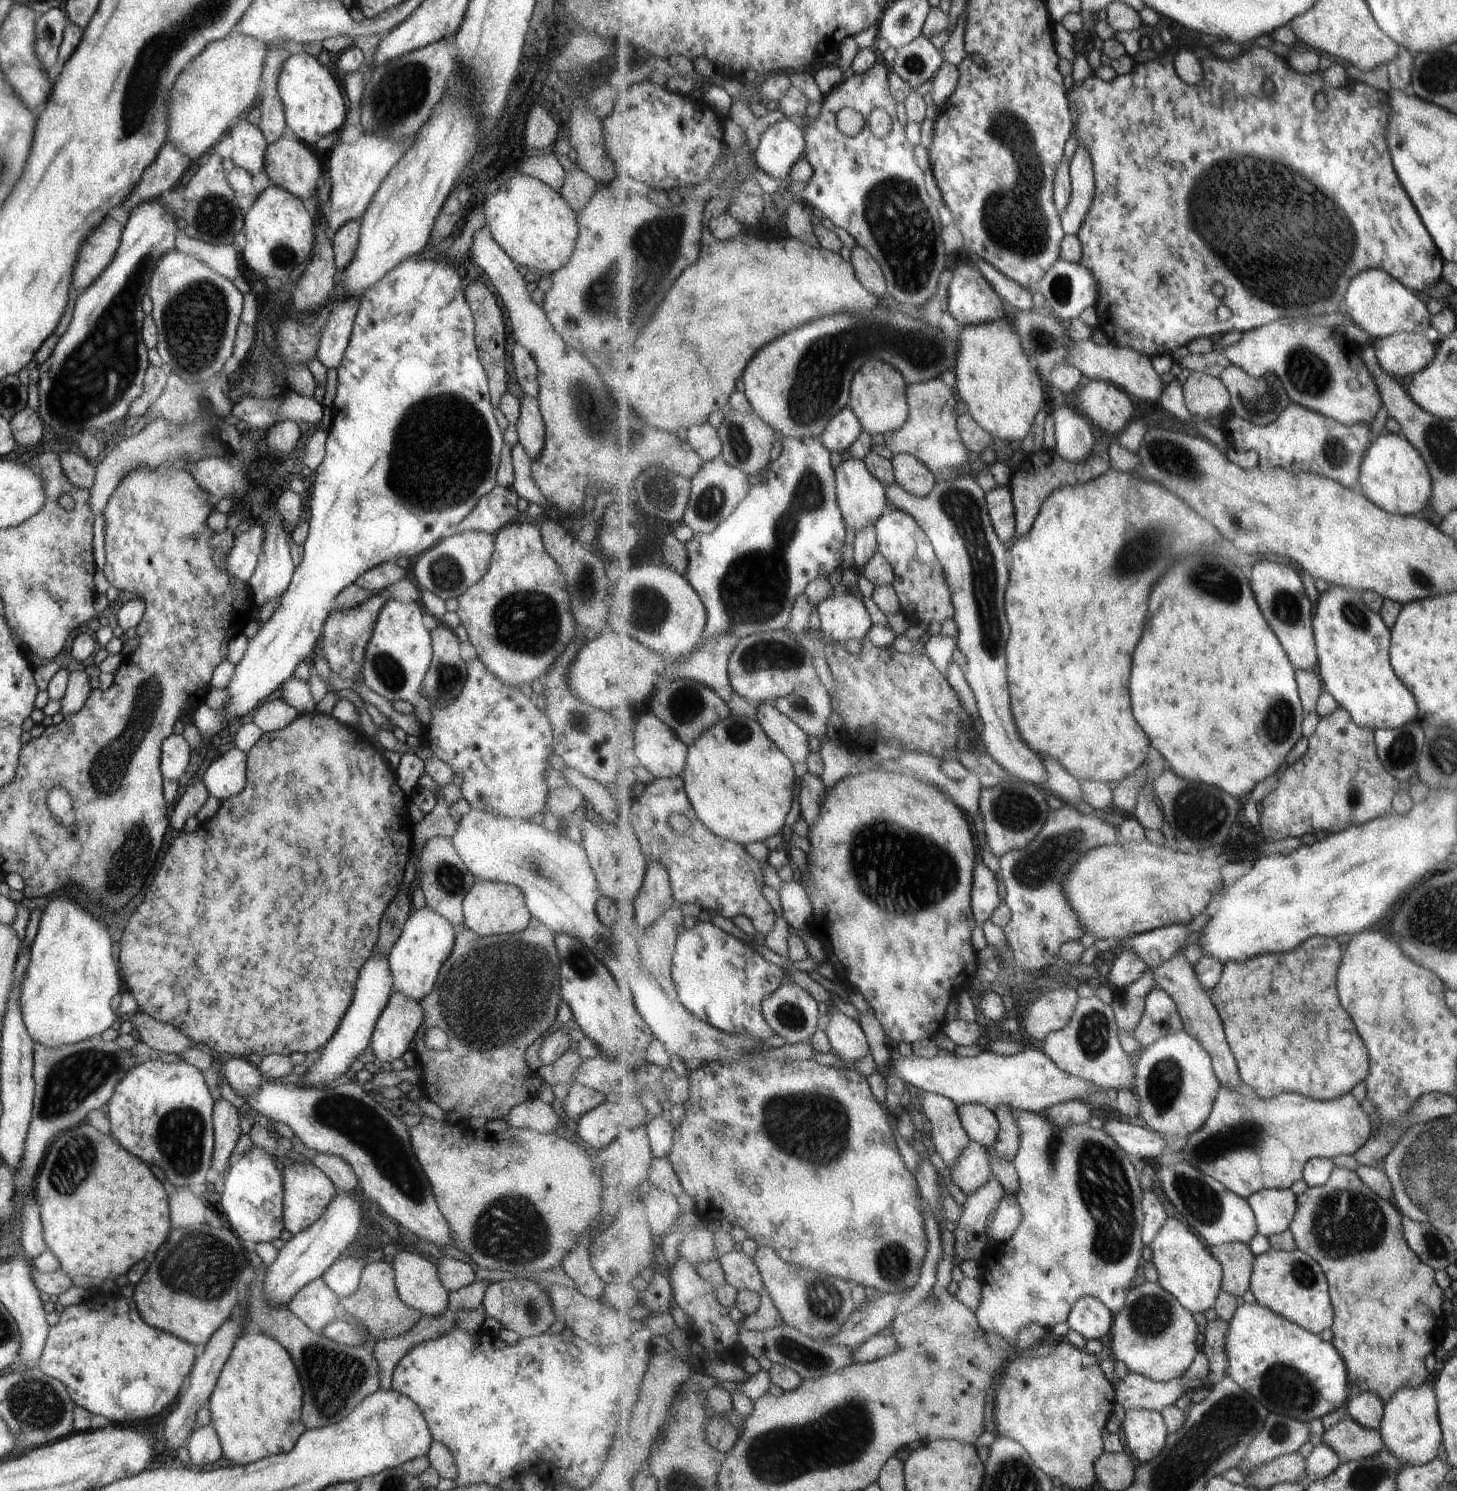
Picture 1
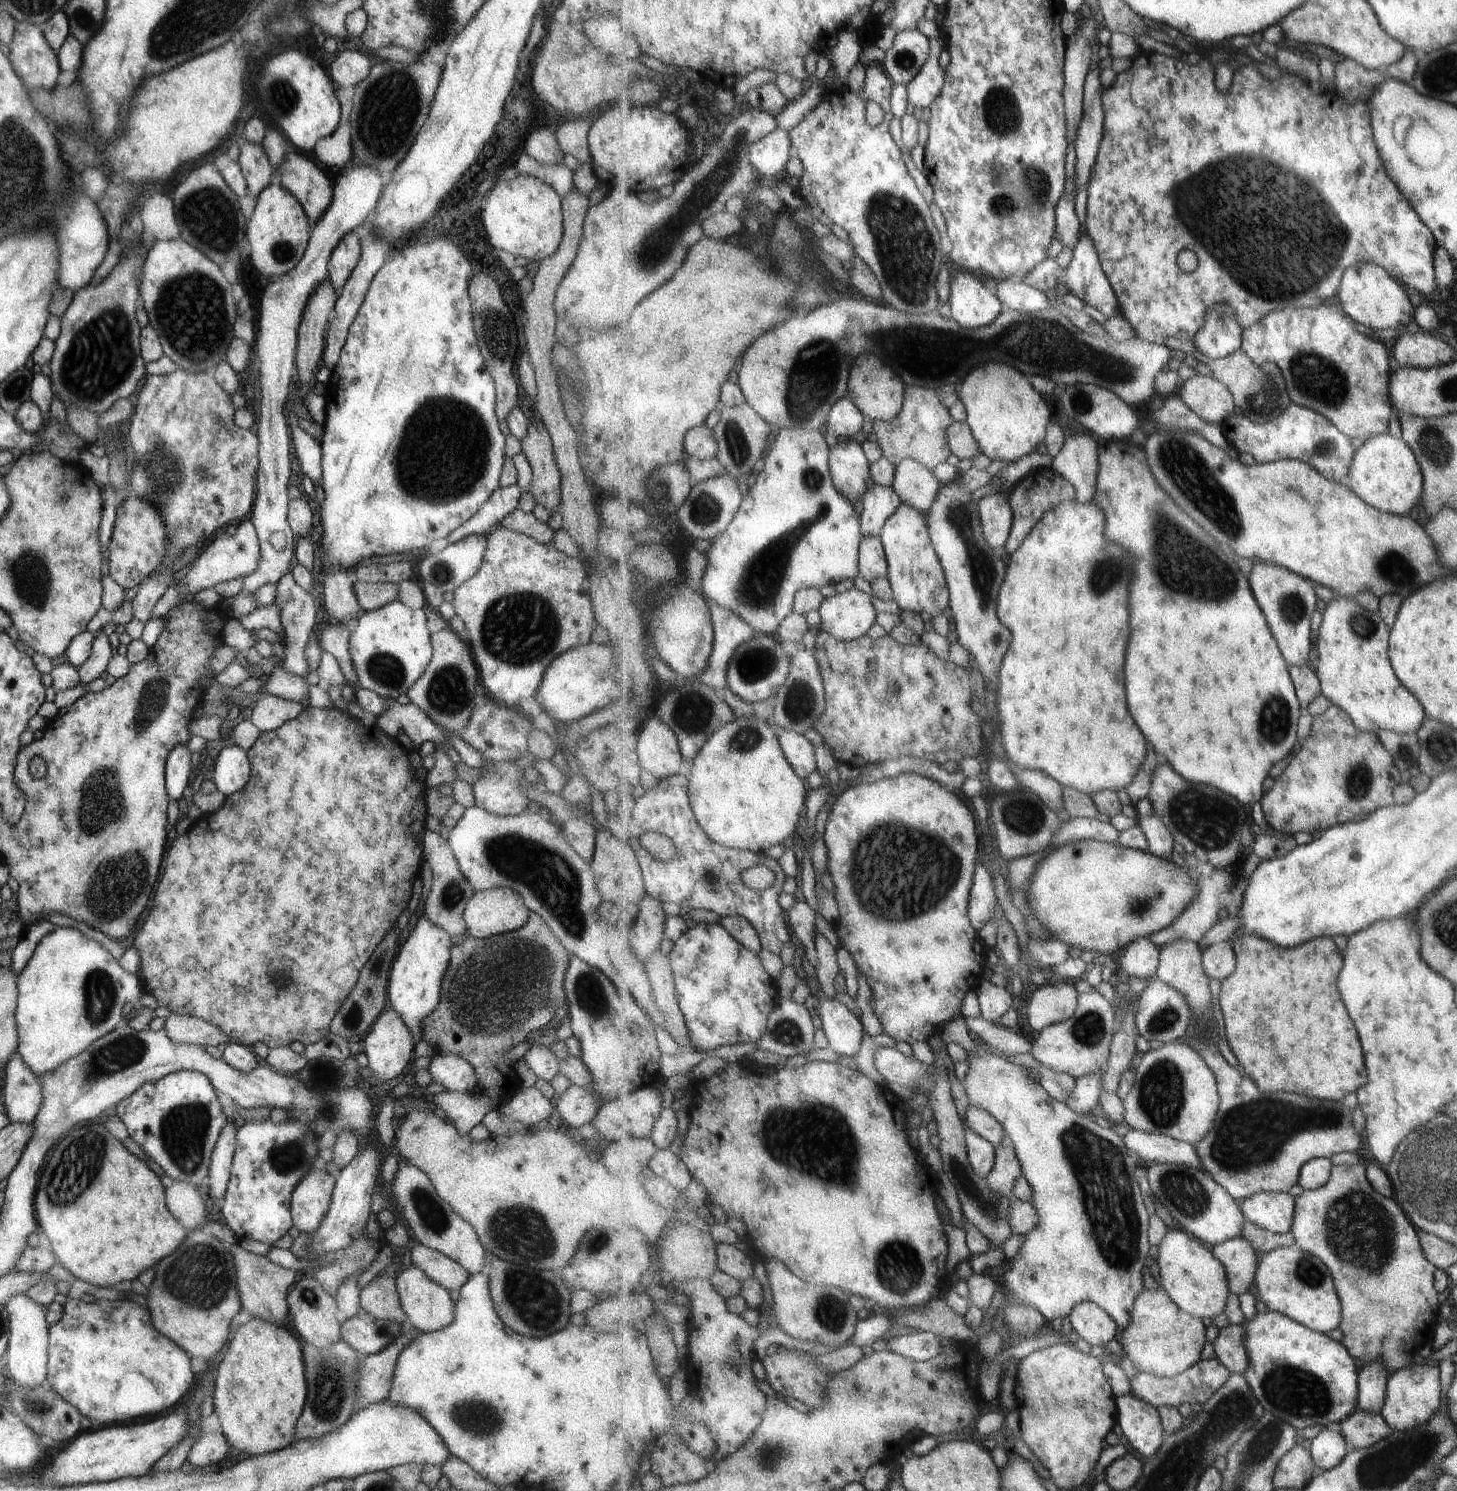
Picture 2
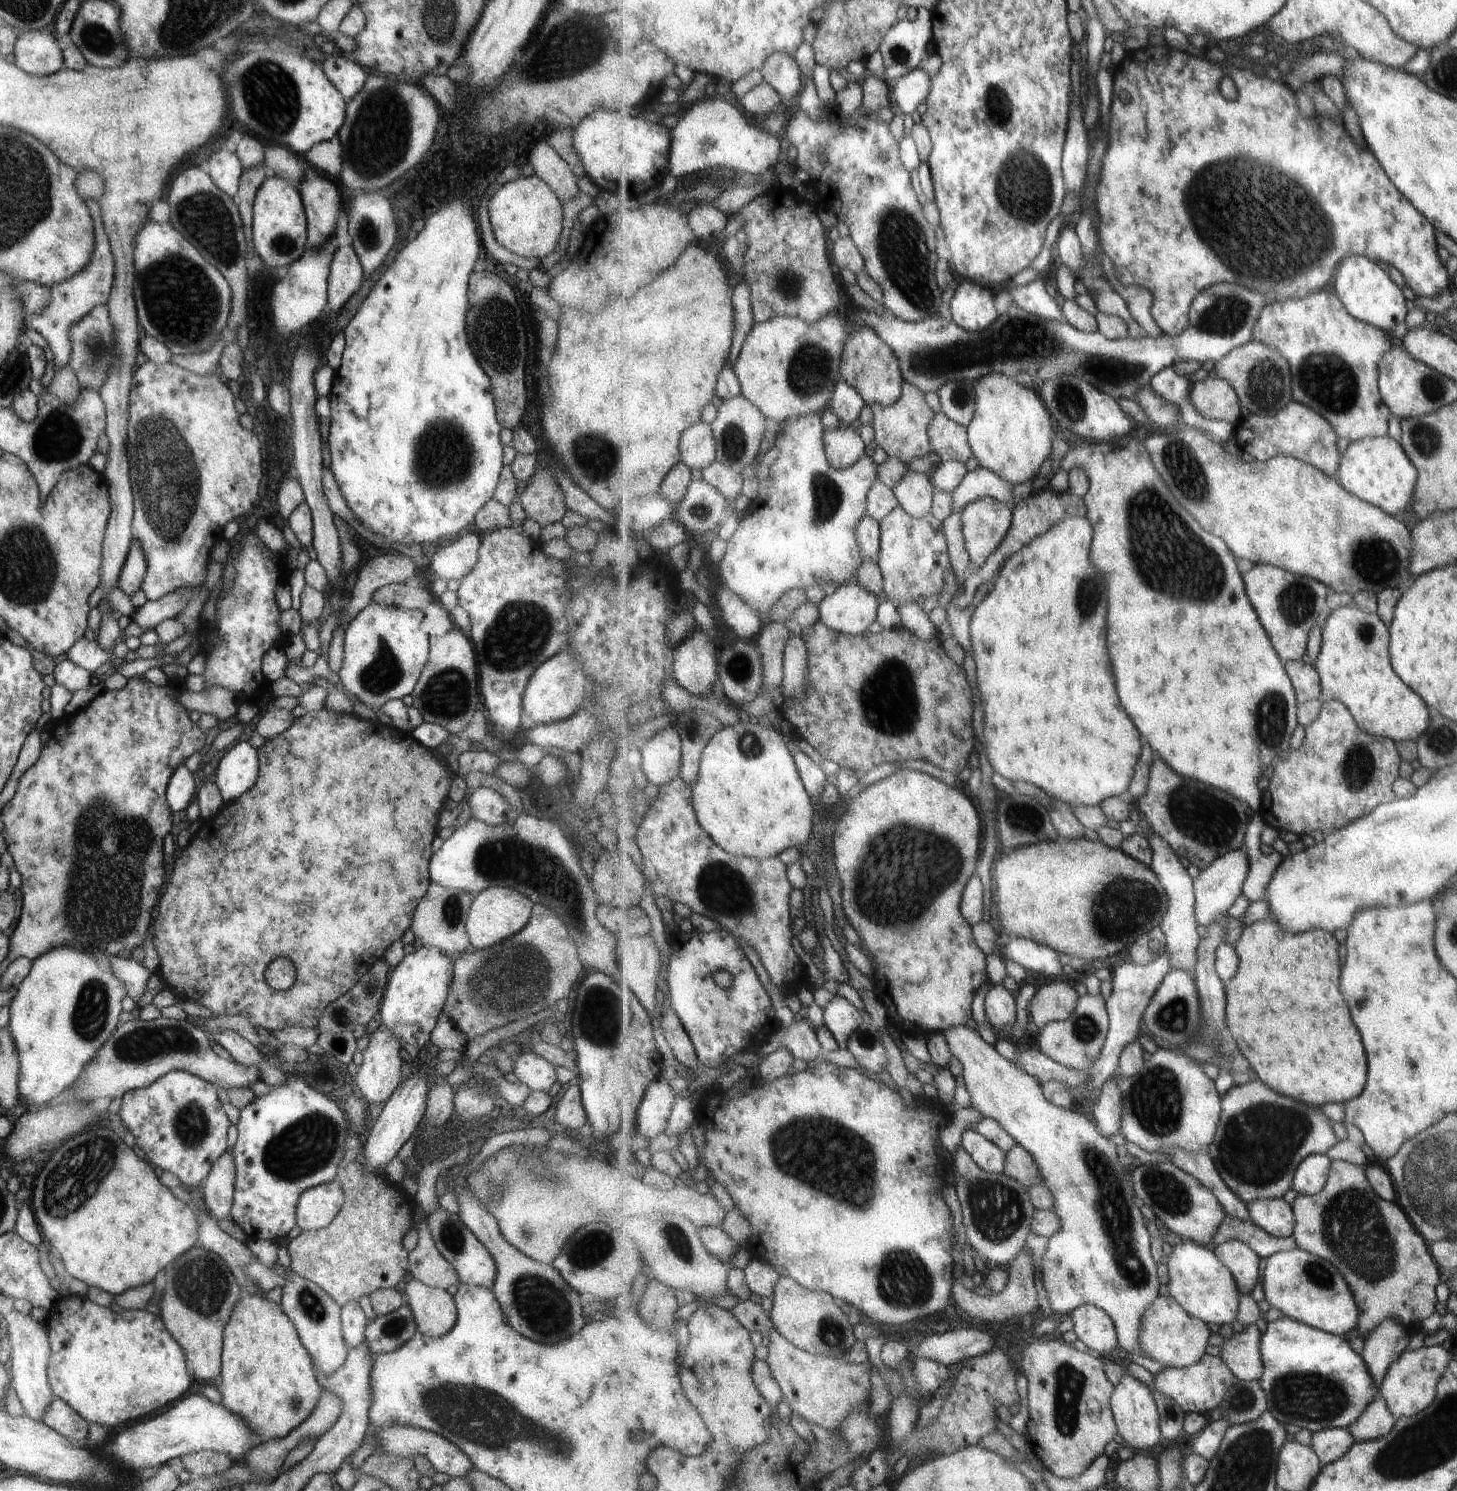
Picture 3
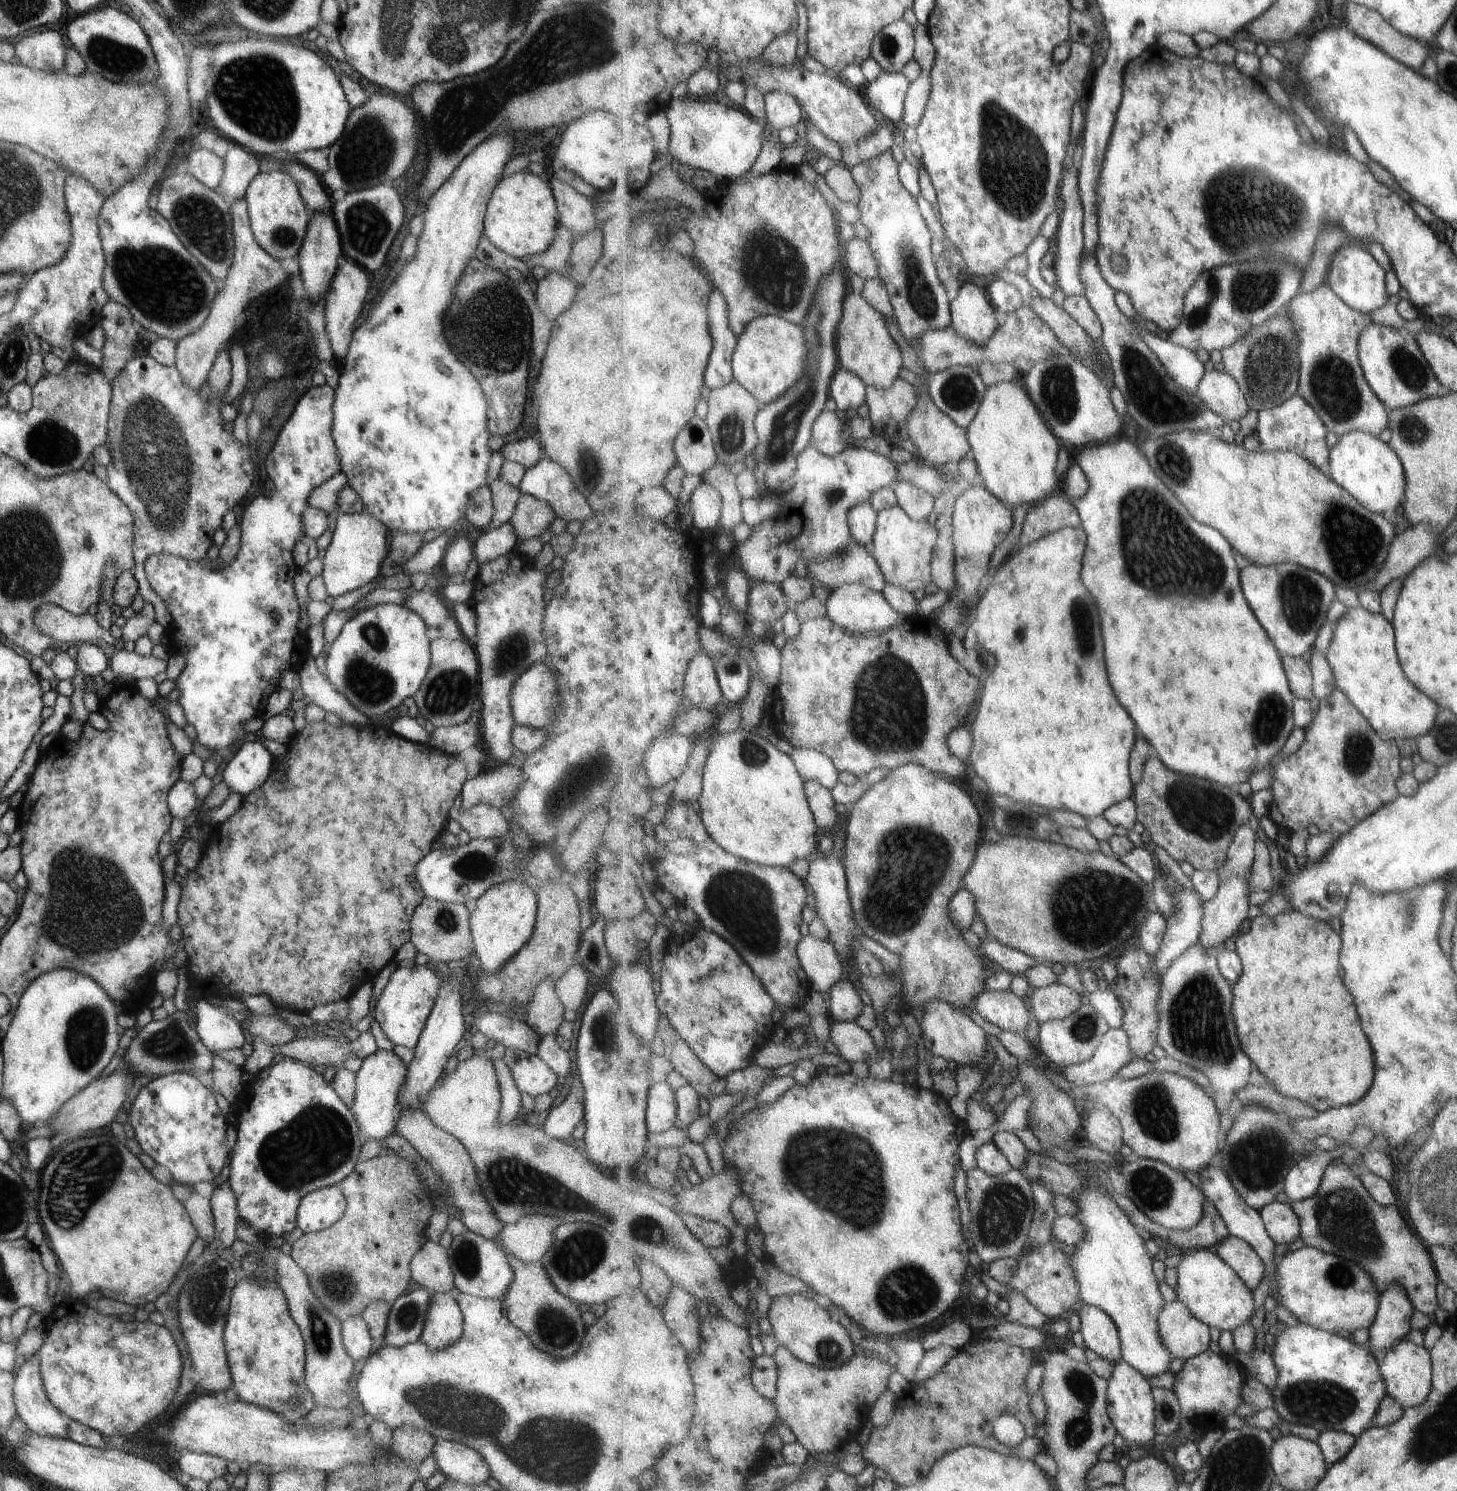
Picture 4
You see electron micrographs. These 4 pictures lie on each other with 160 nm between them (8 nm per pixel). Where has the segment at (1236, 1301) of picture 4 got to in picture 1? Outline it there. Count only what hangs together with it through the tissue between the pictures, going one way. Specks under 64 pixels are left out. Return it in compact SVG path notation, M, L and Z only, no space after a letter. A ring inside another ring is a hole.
M1169 1217L1149 1246L1153 1264L1158 1270L1161 1285L1176 1296L1189 1312L1205 1312L1215 1306L1224 1284L1224 1268L1212 1255L1207 1243L1197 1238L1183 1222Z

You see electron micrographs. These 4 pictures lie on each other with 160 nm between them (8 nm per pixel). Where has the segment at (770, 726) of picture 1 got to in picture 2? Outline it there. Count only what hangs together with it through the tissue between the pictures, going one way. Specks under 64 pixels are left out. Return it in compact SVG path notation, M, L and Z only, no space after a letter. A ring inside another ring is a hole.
M775 726L776 733L780 736L781 747L789 763L799 774L803 781L807 780L809 774L817 772L817 762L815 762L815 748L813 744L801 734Z

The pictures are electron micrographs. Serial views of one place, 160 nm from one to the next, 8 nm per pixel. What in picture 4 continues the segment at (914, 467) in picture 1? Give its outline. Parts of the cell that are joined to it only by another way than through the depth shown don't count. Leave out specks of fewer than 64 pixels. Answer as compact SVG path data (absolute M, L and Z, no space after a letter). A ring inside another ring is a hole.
M899 482L893 490L898 499L898 505L916 522L929 521L936 508L936 499L914 486L911 482Z

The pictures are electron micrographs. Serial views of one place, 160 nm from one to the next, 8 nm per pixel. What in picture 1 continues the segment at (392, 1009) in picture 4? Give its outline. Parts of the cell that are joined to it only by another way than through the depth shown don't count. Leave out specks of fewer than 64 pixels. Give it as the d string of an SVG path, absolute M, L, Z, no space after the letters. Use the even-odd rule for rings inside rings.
M429 907L415 909L405 919L399 938L391 946L386 959L392 976L393 991L410 999L422 999L432 989L441 964L449 956L454 943L452 924Z

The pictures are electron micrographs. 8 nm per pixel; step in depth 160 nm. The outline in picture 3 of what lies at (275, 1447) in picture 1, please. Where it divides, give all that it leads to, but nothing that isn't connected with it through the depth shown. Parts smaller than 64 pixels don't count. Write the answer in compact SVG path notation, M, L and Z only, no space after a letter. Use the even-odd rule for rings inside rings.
M242 1292L233 1305L229 1320L222 1330L220 1371L217 1377L221 1379L221 1406L240 1416L261 1442L284 1437L309 1416L320 1395L322 1384L295 1327L277 1305L275 1296L249 1295L247 1292Z

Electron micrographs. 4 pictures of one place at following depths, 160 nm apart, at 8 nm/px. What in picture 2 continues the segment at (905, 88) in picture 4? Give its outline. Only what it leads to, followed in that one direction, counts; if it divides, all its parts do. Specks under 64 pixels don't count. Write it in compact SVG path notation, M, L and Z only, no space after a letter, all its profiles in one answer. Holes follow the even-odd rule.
M941 37L930 39L932 53L929 56L928 64L921 68L917 79L907 85L907 96L909 96L911 107L930 108L937 100L937 96L941 95L947 74L946 70L943 70L939 64L939 56L945 47L945 42Z

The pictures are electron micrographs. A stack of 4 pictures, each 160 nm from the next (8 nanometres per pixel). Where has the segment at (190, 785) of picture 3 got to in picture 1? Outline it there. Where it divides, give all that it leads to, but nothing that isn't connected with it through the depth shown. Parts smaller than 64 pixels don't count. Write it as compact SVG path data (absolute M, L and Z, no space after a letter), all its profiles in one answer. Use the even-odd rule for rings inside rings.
M170 734L166 736L160 746L159 770L162 778L175 781L181 776L187 762L189 762L190 746L183 735Z

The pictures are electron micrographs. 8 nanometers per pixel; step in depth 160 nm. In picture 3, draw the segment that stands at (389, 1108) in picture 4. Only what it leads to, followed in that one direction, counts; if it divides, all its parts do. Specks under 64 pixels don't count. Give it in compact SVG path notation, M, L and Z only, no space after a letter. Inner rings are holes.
M375 1023L372 1033L368 1038L365 1049L362 1051L362 1061L358 1066L355 1078L351 1082L359 1098L367 1102L375 1102L377 1106L383 1106L389 1095L398 1088L401 1080L401 1057L399 1049L402 1046L399 1041L381 1023Z

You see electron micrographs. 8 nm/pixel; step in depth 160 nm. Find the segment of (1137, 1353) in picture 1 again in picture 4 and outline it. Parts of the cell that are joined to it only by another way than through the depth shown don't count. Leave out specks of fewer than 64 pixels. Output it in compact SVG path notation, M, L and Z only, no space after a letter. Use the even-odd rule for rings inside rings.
M1184 1301L1167 1303L1160 1324L1161 1337L1177 1359L1189 1361L1210 1351L1211 1328L1193 1316Z

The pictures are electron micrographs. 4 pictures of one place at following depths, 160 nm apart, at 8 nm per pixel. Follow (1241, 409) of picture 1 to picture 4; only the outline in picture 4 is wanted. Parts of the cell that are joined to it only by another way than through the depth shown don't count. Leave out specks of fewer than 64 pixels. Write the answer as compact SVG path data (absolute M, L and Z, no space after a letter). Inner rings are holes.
M1288 309L1282 311L1262 326L1253 327L1244 339L1221 352L1224 371L1237 380L1241 391L1245 392L1245 399L1249 400L1250 409L1257 410L1257 413L1276 408L1299 394L1302 368L1300 337L1293 319Z

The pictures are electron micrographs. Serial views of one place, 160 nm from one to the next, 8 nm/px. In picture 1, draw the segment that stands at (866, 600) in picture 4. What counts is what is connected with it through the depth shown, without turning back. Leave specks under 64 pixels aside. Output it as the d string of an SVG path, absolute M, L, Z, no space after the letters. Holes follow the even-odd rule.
M840 593L817 605L820 620L819 635L835 643L856 638L859 642L868 636L871 616L859 596Z

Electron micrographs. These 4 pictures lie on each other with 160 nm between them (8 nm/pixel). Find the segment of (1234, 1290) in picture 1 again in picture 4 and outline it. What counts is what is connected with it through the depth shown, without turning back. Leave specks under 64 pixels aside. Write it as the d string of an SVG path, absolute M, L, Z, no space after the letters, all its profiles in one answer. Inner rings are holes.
M1231 1236L1215 1249L1218 1256L1249 1286L1259 1288L1265 1276L1264 1261L1253 1246L1241 1238Z

